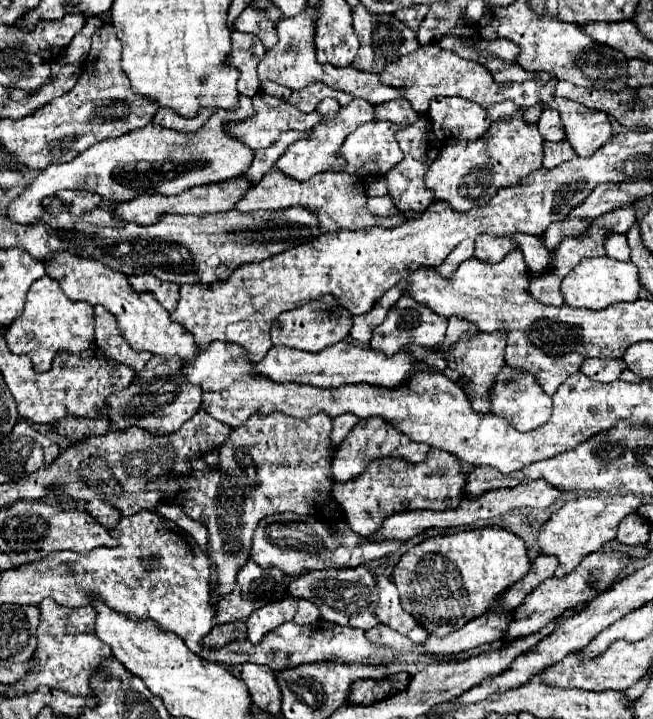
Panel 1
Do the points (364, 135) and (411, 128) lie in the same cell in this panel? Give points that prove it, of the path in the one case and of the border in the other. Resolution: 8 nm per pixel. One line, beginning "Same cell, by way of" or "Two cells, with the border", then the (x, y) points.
Two cells, with the border (376, 120), (391, 121), (401, 127), (401, 130), (396, 133), (396, 137), (400, 144), (400, 149), (403, 151), (404, 158), (384, 177)

